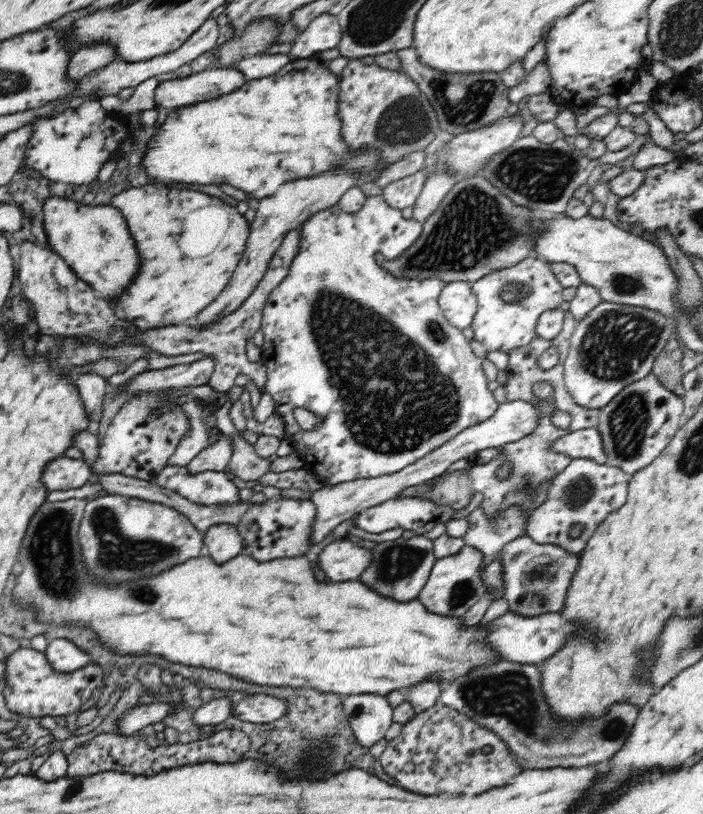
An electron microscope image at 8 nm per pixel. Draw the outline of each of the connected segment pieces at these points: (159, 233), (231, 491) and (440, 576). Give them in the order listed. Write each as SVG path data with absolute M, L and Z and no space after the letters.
M159 183L128 187L113 194L107 204L122 213L140 260L134 280L110 305L112 311L118 313L117 320L123 326L146 332L188 322L219 298L242 258L242 250L246 248L244 242L248 240L250 217L243 220L236 208L200 191Z
M166 465L154 480L162 488L201 506L239 501L238 489L222 471L192 473L188 465Z
M464 546L454 556L436 559L428 580L417 596L417 601L430 614L440 614L446 618L461 618L485 594L477 570L482 562L482 555L471 546Z

